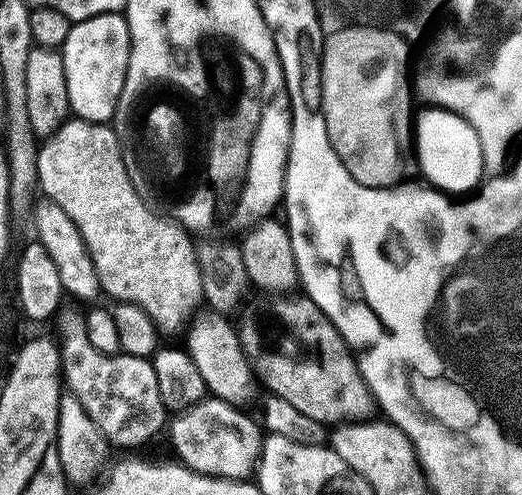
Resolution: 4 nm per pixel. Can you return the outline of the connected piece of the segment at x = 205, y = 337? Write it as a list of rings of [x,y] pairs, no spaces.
[[[216,312],[198,313],[192,319],[193,327],[189,330],[189,343],[187,349],[195,360],[195,368],[205,381],[205,389],[214,398],[222,398],[225,402],[240,403],[240,398],[246,396],[249,390],[249,378],[251,382],[251,367],[245,350],[241,346],[238,331],[229,323],[226,315]]]

